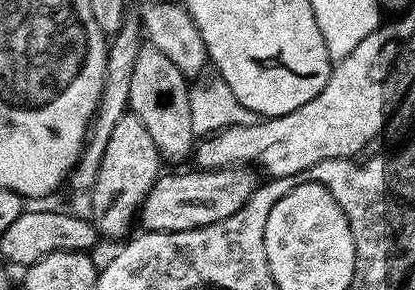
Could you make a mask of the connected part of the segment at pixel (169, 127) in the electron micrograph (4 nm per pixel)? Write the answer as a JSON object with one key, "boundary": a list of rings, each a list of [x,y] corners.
{"boundary":[[[142,45],[135,59],[135,69],[131,75],[131,96],[129,110],[147,127],[155,148],[166,163],[181,162],[195,148],[195,135],[191,128],[191,104],[189,103],[190,83],[185,74],[159,52],[159,48]]]}

